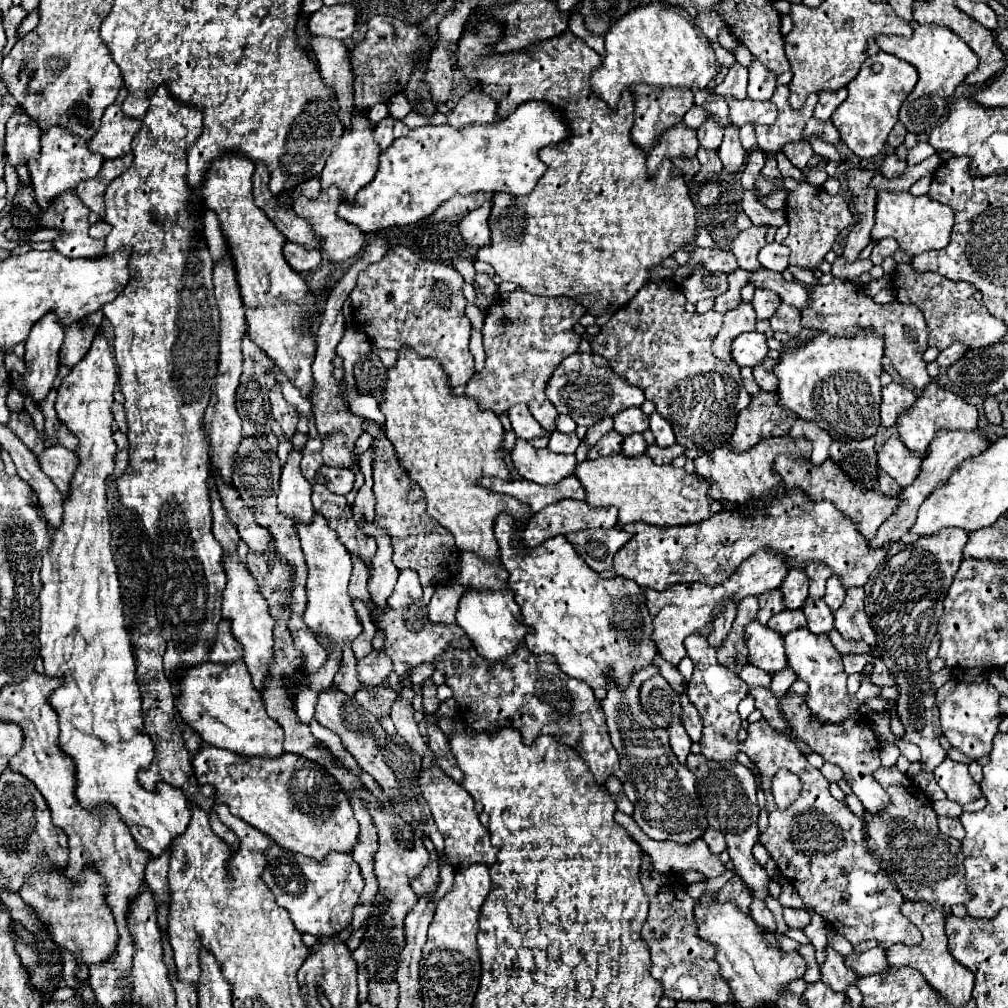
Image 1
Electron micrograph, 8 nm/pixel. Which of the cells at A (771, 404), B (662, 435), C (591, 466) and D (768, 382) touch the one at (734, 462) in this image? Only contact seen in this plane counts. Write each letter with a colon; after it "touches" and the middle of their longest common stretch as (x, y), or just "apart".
A: touches (756, 443)
B: apart
C: touches (709, 488)
D: apart

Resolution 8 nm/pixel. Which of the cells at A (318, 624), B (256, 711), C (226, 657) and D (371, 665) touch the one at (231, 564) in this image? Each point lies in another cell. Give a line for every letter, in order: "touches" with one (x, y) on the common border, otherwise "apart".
A: apart
B: touches (251, 676)
C: touches (235, 637)
D: apart

